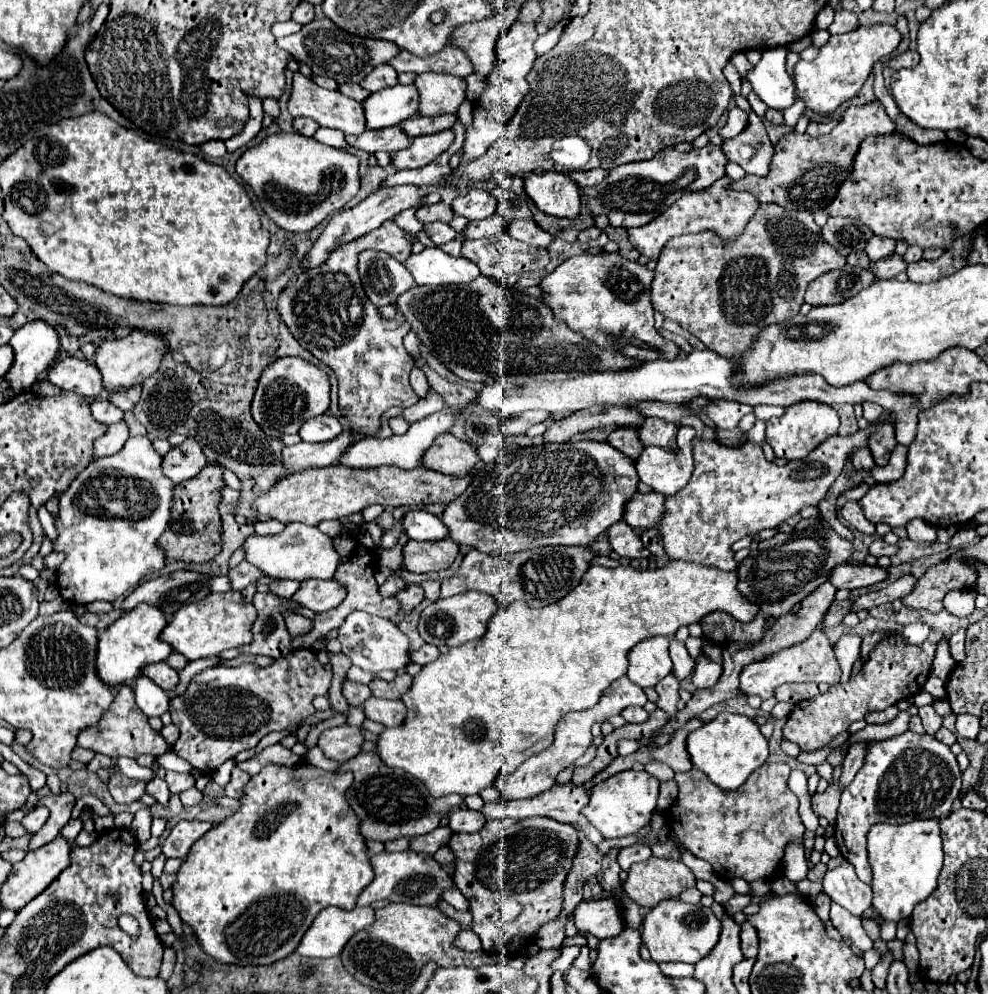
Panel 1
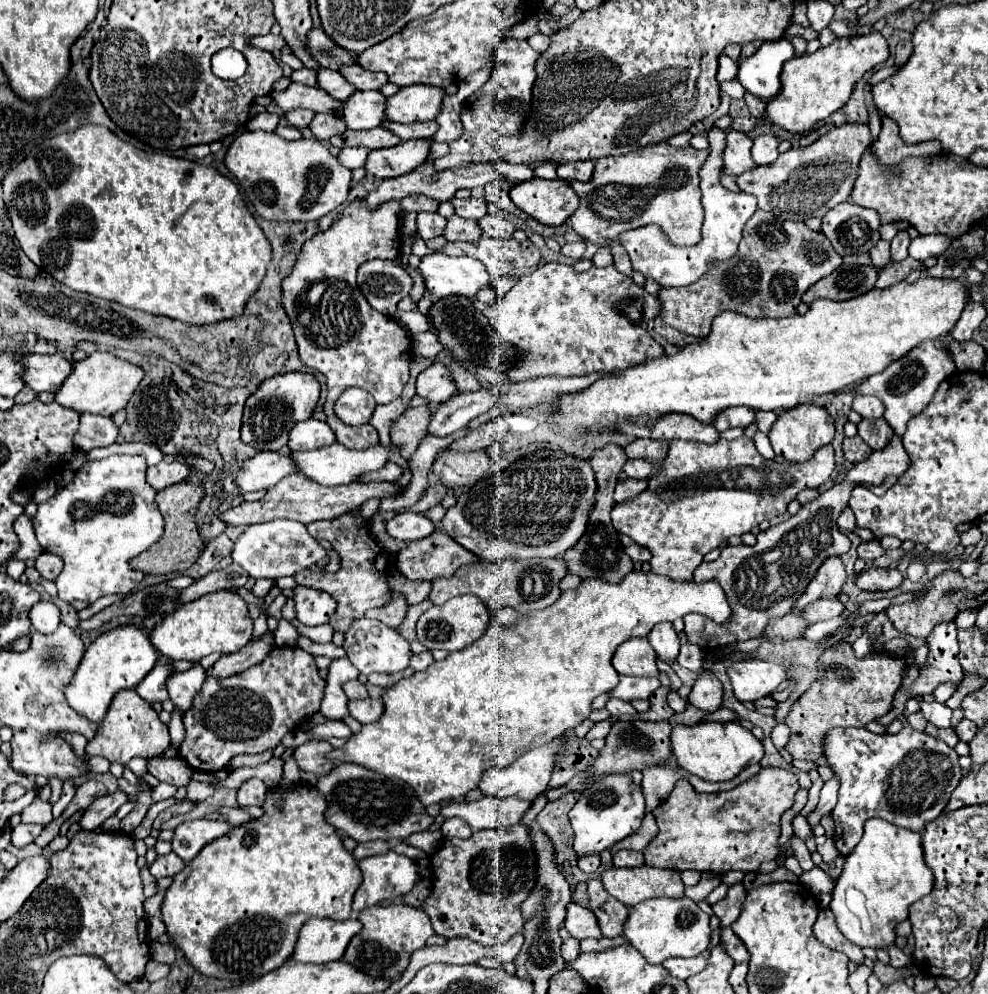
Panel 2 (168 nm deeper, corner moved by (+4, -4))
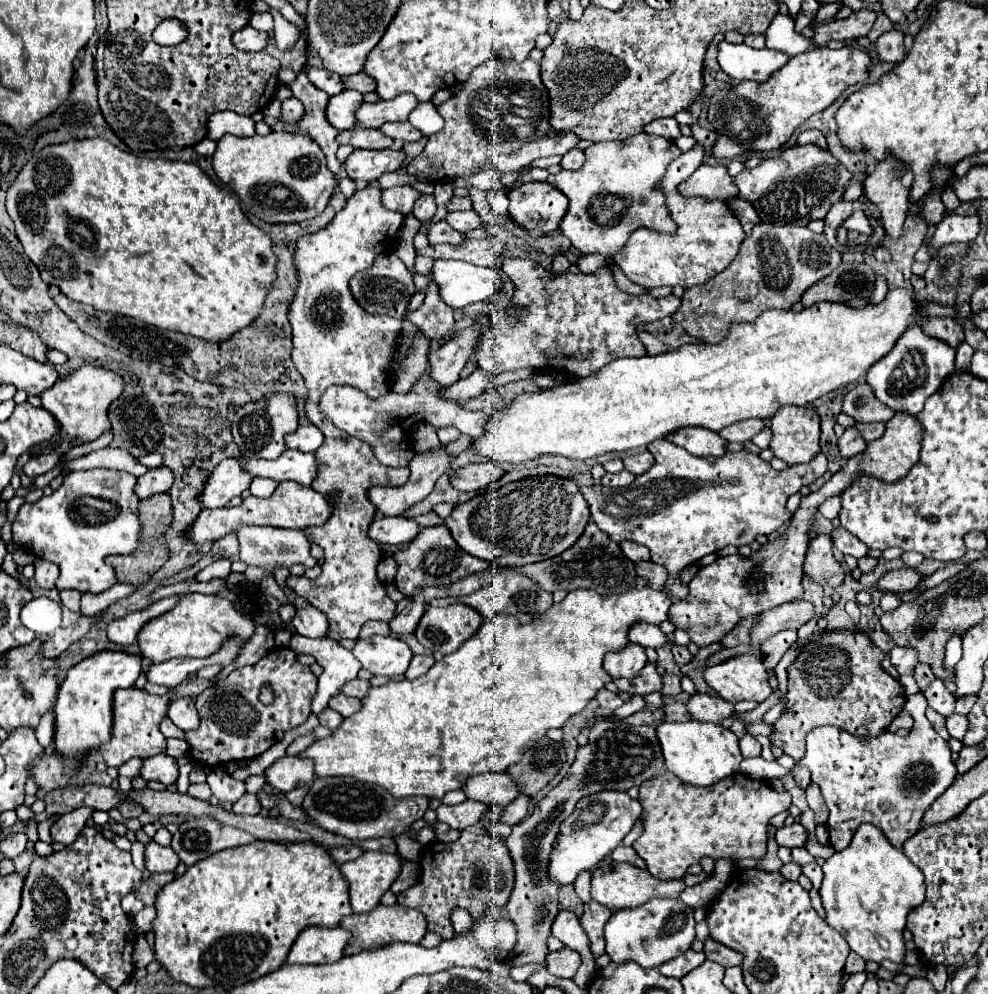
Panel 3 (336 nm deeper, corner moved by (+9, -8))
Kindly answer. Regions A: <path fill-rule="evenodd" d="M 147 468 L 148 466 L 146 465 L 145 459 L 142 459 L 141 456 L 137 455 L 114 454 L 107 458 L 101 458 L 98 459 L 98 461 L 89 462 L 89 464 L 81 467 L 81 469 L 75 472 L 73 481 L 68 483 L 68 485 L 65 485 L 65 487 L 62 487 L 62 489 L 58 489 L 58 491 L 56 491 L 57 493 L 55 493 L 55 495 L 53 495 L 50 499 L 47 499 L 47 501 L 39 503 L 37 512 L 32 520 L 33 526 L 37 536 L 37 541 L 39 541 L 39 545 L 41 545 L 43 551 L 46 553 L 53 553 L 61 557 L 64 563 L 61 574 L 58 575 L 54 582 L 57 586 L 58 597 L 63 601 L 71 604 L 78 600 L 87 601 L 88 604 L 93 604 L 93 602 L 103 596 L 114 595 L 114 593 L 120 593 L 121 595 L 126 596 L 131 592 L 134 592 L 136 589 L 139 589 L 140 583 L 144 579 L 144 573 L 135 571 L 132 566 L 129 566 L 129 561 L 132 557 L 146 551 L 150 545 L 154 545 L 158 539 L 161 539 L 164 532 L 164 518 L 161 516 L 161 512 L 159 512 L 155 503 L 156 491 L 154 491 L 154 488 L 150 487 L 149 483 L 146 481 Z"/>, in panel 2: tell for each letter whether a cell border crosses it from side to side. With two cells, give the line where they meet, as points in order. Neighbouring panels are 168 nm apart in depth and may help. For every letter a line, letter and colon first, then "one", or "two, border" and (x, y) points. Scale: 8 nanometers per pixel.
A: one

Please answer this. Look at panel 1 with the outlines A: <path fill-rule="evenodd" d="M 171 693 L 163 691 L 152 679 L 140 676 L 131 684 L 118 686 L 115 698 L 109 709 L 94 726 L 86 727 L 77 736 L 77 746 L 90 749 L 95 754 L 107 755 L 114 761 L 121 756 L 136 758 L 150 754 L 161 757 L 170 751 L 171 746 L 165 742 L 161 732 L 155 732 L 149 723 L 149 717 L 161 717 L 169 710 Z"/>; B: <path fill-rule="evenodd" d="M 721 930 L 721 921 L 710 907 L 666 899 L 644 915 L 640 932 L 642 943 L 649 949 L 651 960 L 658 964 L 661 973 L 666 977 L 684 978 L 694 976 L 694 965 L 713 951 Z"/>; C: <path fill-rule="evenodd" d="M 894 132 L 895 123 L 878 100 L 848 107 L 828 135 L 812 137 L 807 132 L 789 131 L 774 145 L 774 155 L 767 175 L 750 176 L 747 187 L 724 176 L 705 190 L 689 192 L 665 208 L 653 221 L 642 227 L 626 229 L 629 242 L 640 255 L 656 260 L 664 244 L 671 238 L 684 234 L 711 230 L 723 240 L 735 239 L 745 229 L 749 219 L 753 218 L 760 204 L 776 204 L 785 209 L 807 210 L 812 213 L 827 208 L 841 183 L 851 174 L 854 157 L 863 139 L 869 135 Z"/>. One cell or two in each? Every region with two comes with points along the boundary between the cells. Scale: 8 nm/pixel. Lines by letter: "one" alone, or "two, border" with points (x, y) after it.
A: two, border (132, 684), (135, 702), (148, 718)
B: two, border (658, 964), (672, 960), (689, 962), (693, 966)
C: two, border (732, 182), (728, 186), (729, 189), (748, 191), (760, 203)

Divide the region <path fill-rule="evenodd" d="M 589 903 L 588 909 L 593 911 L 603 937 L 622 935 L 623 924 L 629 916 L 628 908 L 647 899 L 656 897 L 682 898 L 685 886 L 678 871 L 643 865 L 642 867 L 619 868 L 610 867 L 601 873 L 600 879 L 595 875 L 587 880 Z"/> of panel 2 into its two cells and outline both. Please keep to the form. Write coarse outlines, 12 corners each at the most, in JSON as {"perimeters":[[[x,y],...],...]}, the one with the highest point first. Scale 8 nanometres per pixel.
{"perimeters":[[[643,865],[601,873],[605,891],[628,908],[682,898],[678,871]],[[591,875],[588,909],[603,937],[622,935],[628,907]]]}

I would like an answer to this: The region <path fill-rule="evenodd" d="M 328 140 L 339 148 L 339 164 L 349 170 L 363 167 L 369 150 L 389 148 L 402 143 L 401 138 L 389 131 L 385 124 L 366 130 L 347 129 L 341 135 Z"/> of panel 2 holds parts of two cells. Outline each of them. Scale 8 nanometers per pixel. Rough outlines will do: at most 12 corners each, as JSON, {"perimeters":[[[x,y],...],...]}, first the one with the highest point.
{"perimeters":[[[385,124],[373,129],[347,129],[328,139],[341,148],[368,150],[402,143]],[[361,146],[344,147],[337,159],[343,167],[363,167],[369,150]]]}

